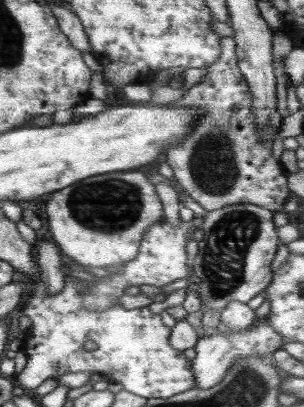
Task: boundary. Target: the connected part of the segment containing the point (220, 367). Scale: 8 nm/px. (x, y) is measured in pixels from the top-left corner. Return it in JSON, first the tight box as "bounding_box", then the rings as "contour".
{"bounding_box":[191,317,284,390],"contour":[[[267,317],[266,319],[257,318],[256,323],[252,327],[248,327],[246,331],[228,331],[226,327],[221,325],[216,327],[215,331],[205,330],[204,337],[198,338],[196,342],[196,357],[191,360],[192,373],[194,375],[194,381],[196,381],[194,389],[209,390],[217,383],[220,383],[226,375],[228,368],[236,362],[236,358],[256,355],[269,360],[276,350],[282,349],[284,341],[284,337],[278,335],[270,327]]]}

